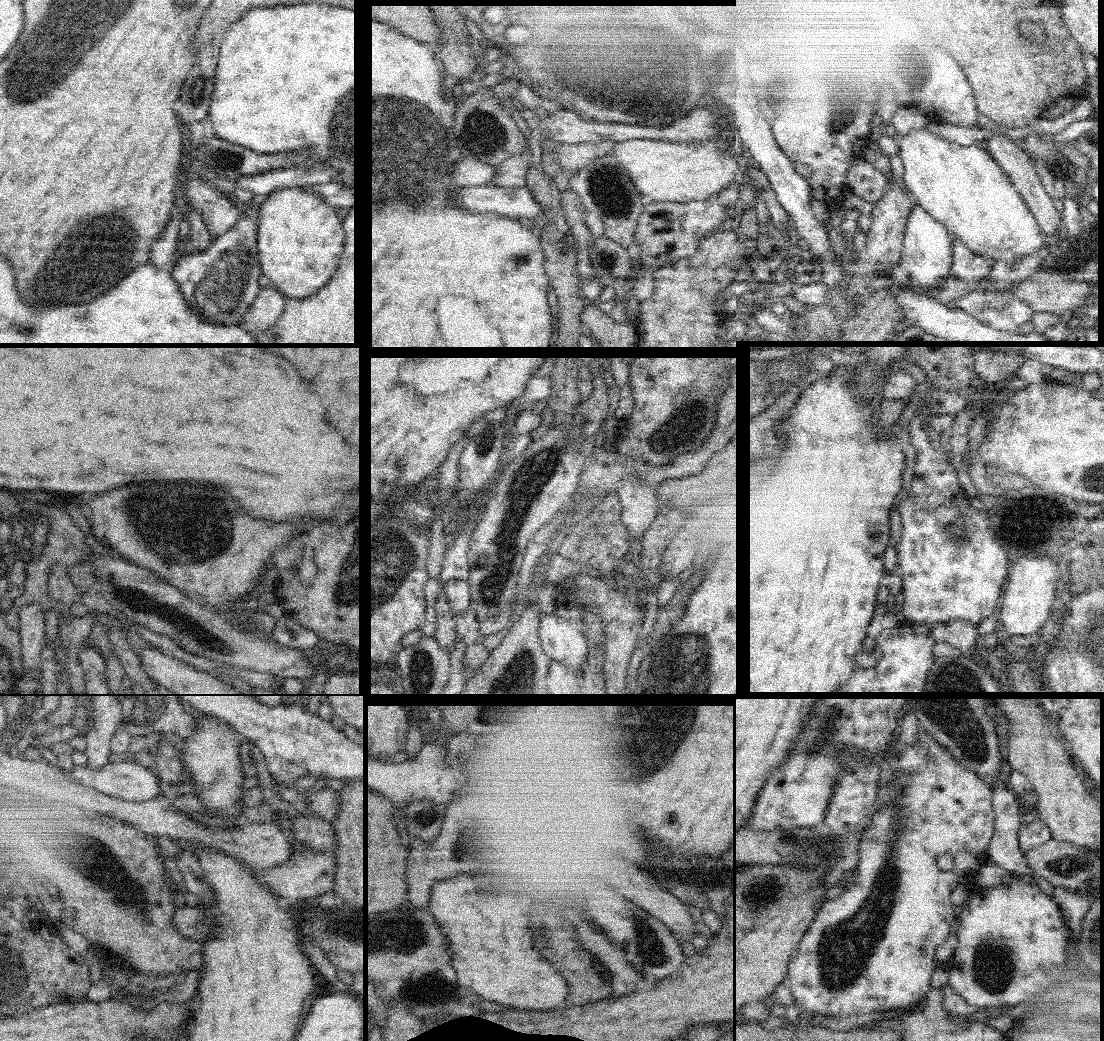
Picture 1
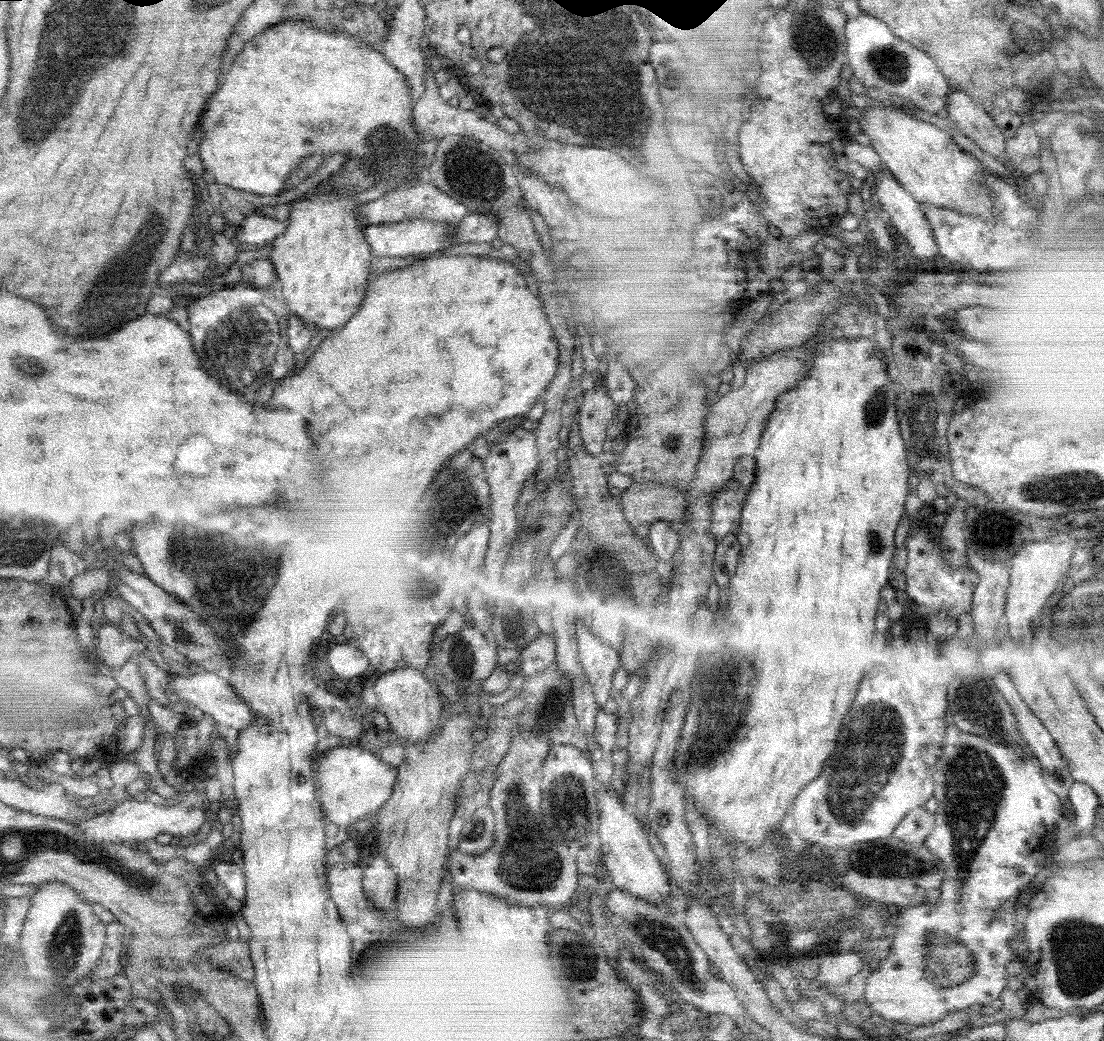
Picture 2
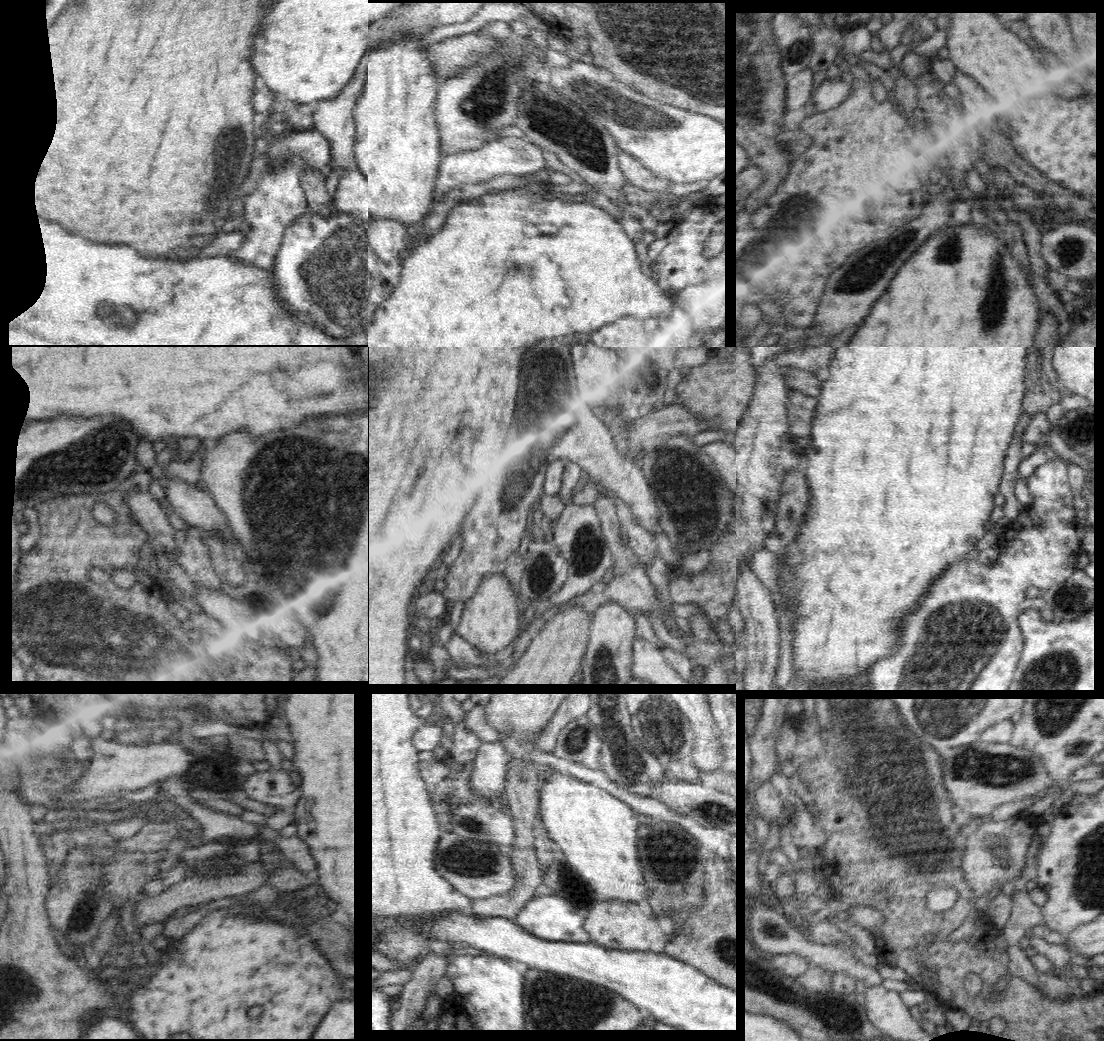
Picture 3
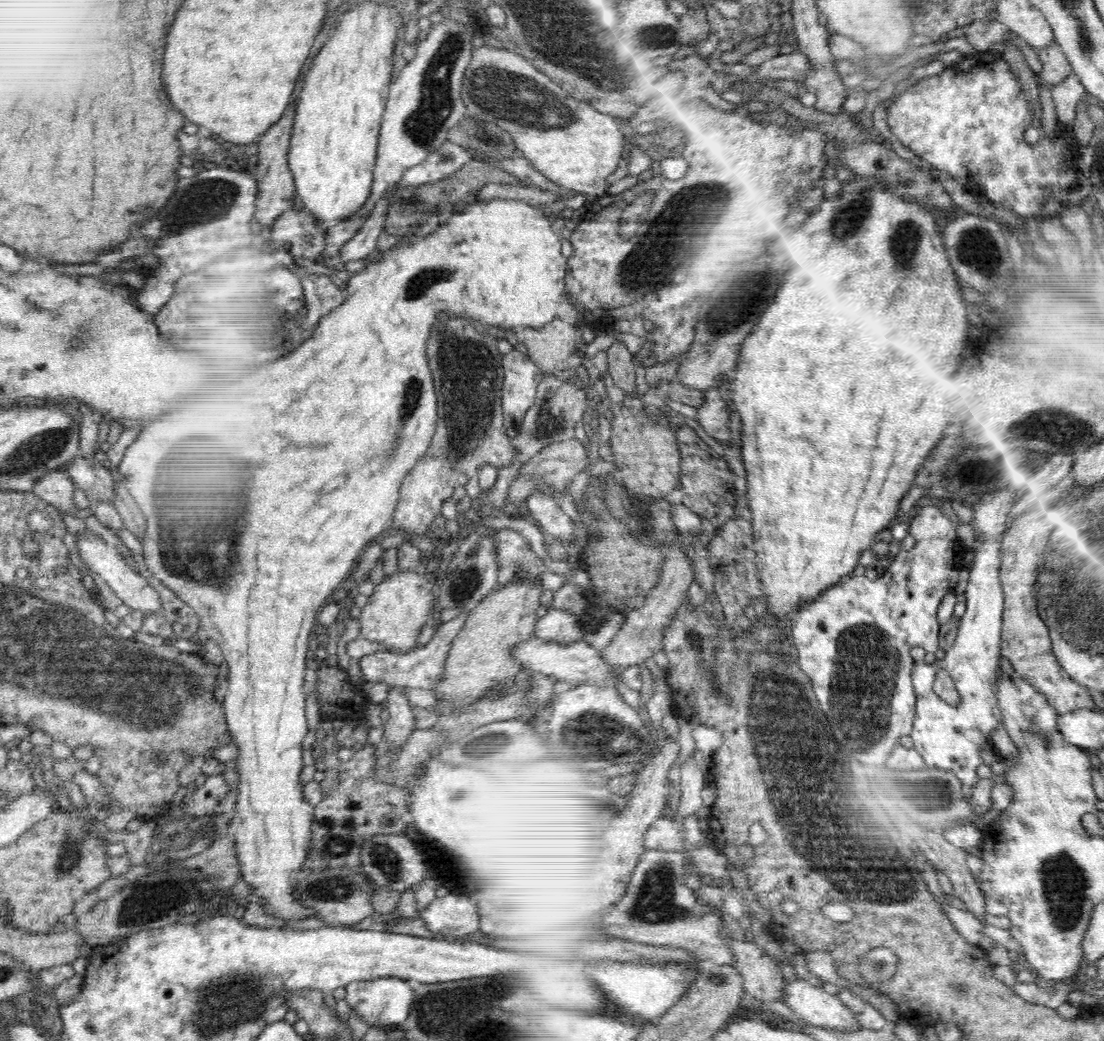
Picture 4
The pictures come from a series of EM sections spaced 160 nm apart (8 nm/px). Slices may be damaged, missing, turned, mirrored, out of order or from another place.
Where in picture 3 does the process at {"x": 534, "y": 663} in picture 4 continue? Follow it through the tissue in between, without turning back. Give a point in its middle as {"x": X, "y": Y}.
{"x": 708, "y": 753}

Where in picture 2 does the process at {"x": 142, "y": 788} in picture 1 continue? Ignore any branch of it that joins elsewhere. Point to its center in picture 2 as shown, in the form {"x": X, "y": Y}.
{"x": 133, "y": 821}

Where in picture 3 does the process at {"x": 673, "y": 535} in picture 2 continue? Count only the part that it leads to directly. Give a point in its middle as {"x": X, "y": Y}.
{"x": 724, "y": 452}

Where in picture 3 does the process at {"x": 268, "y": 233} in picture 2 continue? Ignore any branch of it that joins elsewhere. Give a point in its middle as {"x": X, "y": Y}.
{"x": 279, "y": 197}

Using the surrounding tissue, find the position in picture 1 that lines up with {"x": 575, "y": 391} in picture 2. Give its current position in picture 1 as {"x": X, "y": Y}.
{"x": 568, "y": 382}

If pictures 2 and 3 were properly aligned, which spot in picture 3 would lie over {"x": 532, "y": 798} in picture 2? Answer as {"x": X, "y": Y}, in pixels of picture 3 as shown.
{"x": 621, "y": 714}

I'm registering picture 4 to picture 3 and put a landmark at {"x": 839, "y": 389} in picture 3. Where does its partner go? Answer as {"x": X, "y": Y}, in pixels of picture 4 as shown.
{"x": 749, "y": 414}

